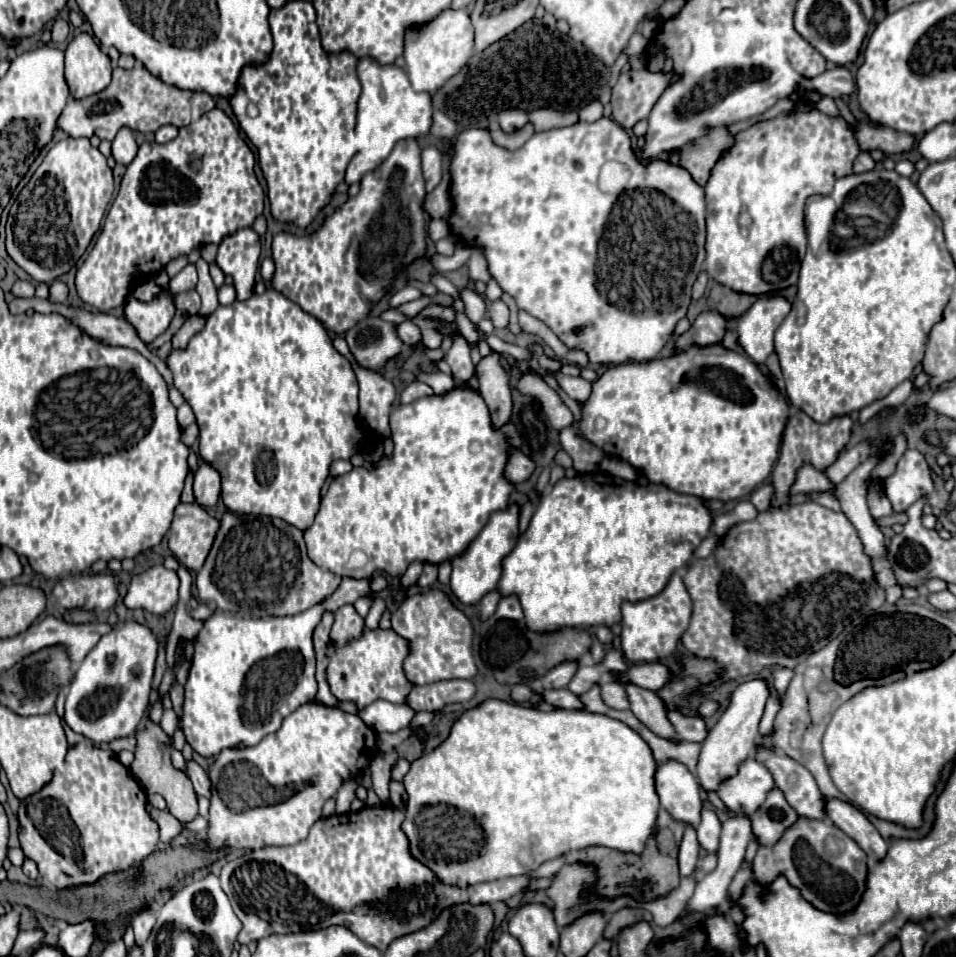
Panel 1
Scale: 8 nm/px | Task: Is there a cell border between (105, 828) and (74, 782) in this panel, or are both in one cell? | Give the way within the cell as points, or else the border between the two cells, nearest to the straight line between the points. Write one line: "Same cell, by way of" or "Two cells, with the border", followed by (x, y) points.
Same cell, by way of (84, 808)

